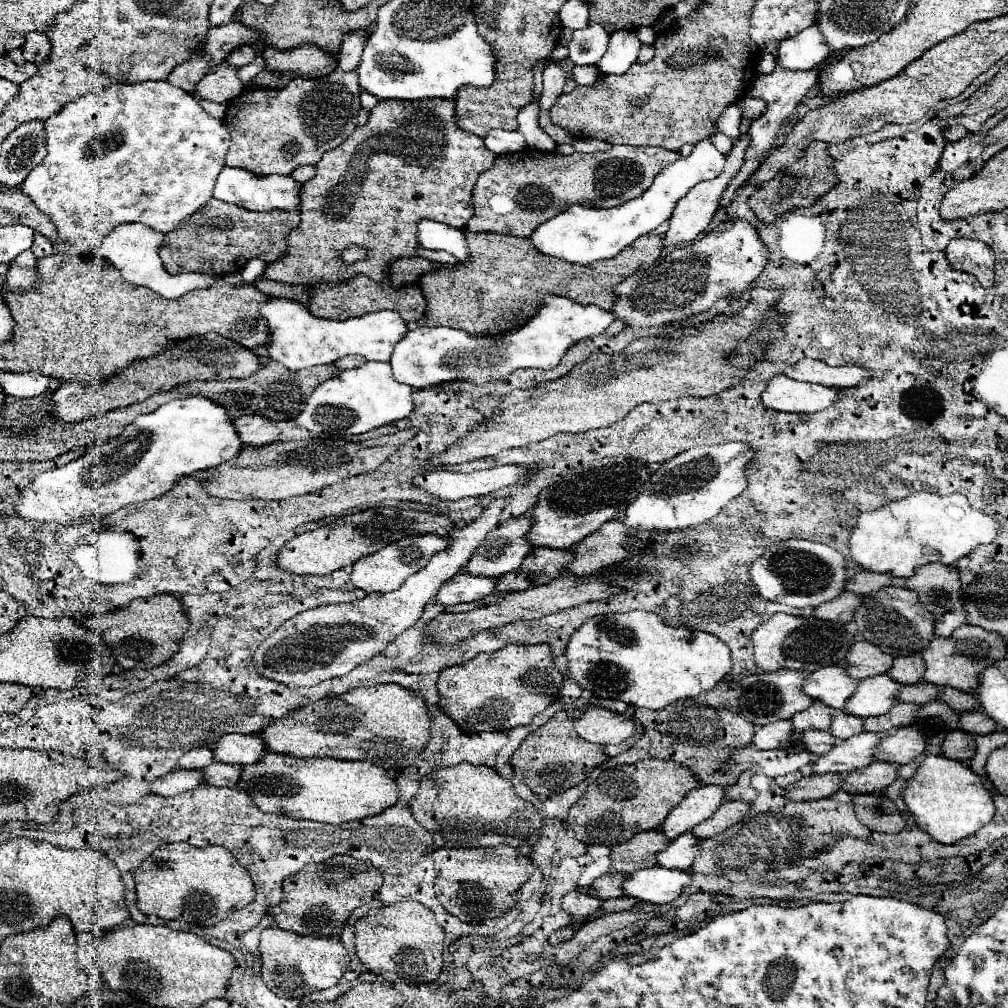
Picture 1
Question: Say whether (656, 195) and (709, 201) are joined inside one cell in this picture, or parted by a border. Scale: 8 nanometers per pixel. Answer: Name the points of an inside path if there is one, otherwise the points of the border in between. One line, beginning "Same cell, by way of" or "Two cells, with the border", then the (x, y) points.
Two cells, with the border (671, 219), (677, 202), (684, 198), (693, 186), (707, 180), (714, 180), (721, 174), (726, 164), (726, 155)

